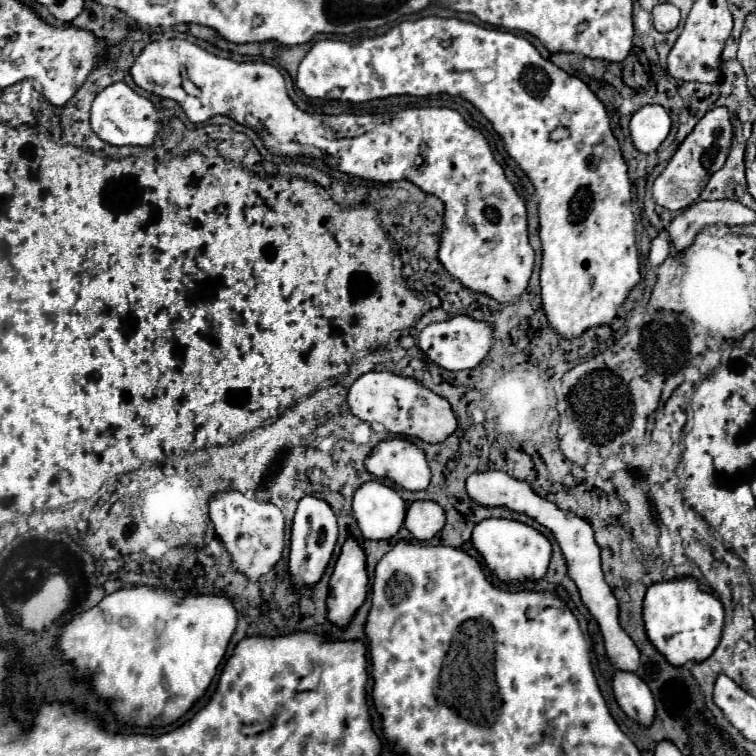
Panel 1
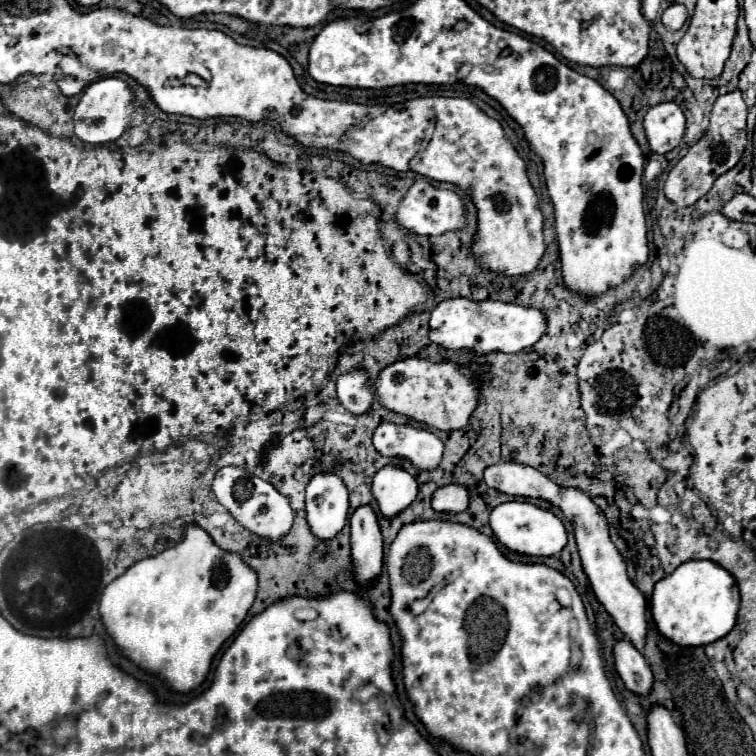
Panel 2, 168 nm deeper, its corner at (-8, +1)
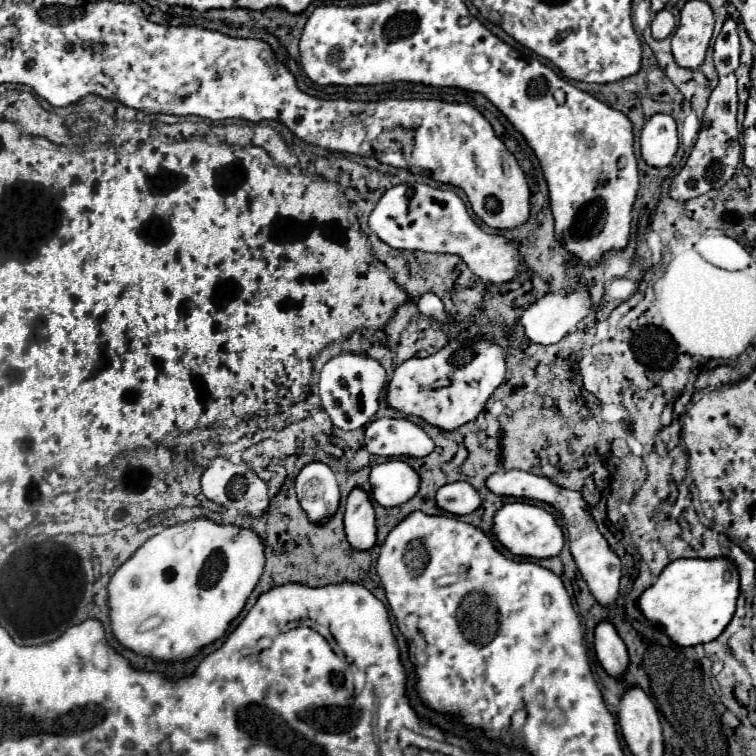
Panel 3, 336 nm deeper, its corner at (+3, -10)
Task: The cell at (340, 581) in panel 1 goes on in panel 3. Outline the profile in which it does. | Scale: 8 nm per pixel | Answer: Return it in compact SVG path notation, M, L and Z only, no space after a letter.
M355 488L347 498L345 536L353 548L365 552L375 546L375 512L369 496Z

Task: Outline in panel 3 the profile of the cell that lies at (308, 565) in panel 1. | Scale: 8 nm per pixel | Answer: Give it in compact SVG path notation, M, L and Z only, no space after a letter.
M313 462L307 464L297 480L295 480L295 490L301 508L313 520L313 524L325 524L333 512L337 512L339 506L339 486L337 486L337 476L335 472L323 464L323 462Z

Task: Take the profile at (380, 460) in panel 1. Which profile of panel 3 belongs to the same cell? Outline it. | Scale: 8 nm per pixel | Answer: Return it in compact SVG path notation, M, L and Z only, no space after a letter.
M407 418L373 420L365 430L365 446L371 454L383 458L393 456L425 458L435 448L433 440Z

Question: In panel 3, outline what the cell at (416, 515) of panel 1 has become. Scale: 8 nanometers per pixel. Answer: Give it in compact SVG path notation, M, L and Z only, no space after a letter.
M453 482L453 484L445 484L437 490L437 508L453 514L453 516L463 516L463 514L471 514L481 506L481 498L475 492L475 488L467 482Z

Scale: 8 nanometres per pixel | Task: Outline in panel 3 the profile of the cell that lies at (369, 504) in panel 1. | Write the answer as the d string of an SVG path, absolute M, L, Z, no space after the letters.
M387 460L373 466L369 482L373 488L371 496L381 506L401 506L419 490L417 472L401 460Z

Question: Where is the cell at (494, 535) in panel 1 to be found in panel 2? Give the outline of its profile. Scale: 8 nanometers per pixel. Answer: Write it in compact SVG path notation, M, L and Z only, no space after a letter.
M510 501L510 503L498 505L490 515L490 527L506 549L518 551L524 555L552 557L552 555L560 555L560 551L566 545L564 523L552 511L542 509L528 501Z

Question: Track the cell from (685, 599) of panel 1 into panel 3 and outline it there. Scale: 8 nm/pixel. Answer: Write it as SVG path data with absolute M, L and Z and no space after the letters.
M681 558L673 560L649 586L639 608L649 624L661 624L663 632L681 646L697 646L715 640L735 614L739 596L739 574L727 558Z

